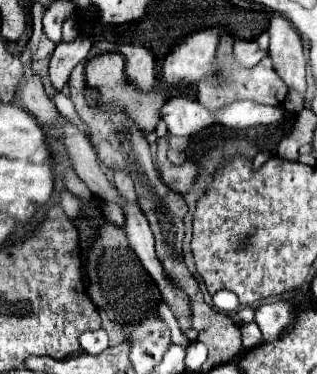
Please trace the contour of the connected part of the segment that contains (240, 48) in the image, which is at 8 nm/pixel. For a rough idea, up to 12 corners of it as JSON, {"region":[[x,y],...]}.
{"region":[[236,41],[234,55],[244,67],[264,57],[256,41]]}

